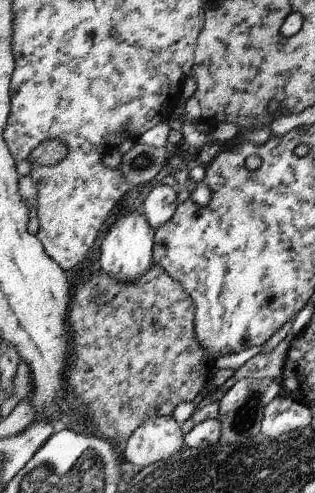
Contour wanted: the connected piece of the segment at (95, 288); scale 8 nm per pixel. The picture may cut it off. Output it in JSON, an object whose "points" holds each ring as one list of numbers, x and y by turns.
{"points":[[151,267,146,275,138,283,124,283,124,281,116,281,111,275,106,275,102,270,93,273,88,281,75,286,76,291,72,294,72,311,69,326,72,327,72,367,68,367,68,383,70,390,75,396,82,399,82,403,86,405,88,411,92,413,93,426,96,433,105,440,113,441,117,448,124,449,128,438,135,433,139,426,142,426,146,419,150,417,172,416,172,412,178,403,188,403,193,401,202,388,208,383,208,375,214,366,212,355,200,345,199,338,195,332,195,302,184,291,179,280,172,279,163,267]]}

